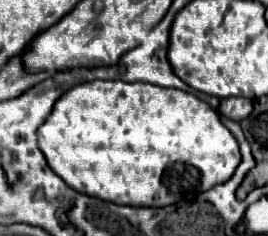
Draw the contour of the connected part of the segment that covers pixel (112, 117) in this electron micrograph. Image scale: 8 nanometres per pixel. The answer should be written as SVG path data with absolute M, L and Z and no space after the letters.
M96 79L96 81L88 81L88 83L80 83L80 85L72 87L56 101L50 117L38 129L38 147L44 153L52 171L58 173L72 189L78 189L80 193L94 195L94 197L100 197L106 201L134 205L134 207L140 207L140 205L164 207L164 205L172 205L172 203L180 203L180 201L190 201L196 195L208 191L210 187L228 181L242 161L238 143L234 141L232 133L222 125L220 115L208 103L204 103L198 97L194 97L192 93L186 93L180 89L166 89L166 87L158 87L152 83L140 83L140 81L138 83L124 83L124 81L100 81L100 79Z

